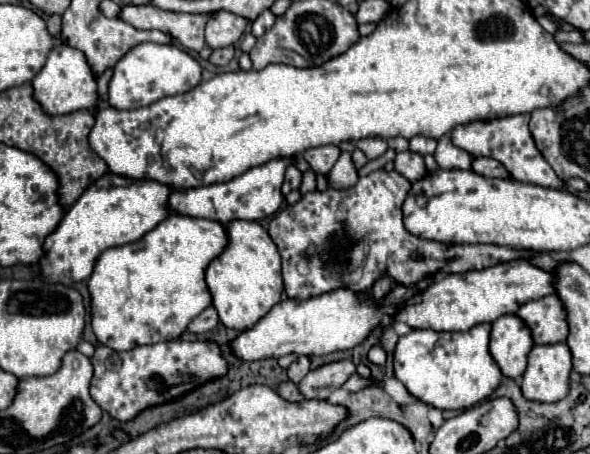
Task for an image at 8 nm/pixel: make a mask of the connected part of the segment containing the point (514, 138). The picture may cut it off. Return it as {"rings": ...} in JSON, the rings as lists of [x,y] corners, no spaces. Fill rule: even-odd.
{"rings":[[[528,113],[522,115],[512,115],[504,119],[490,119],[490,121],[474,121],[468,125],[458,125],[452,133],[450,139],[456,147],[468,151],[472,157],[492,157],[500,161],[512,179],[524,181],[524,183],[534,183],[540,187],[552,187],[552,189],[562,189],[564,181],[554,173],[554,169],[546,163],[546,159],[540,155],[540,151],[534,145],[534,139],[528,129]]]}

